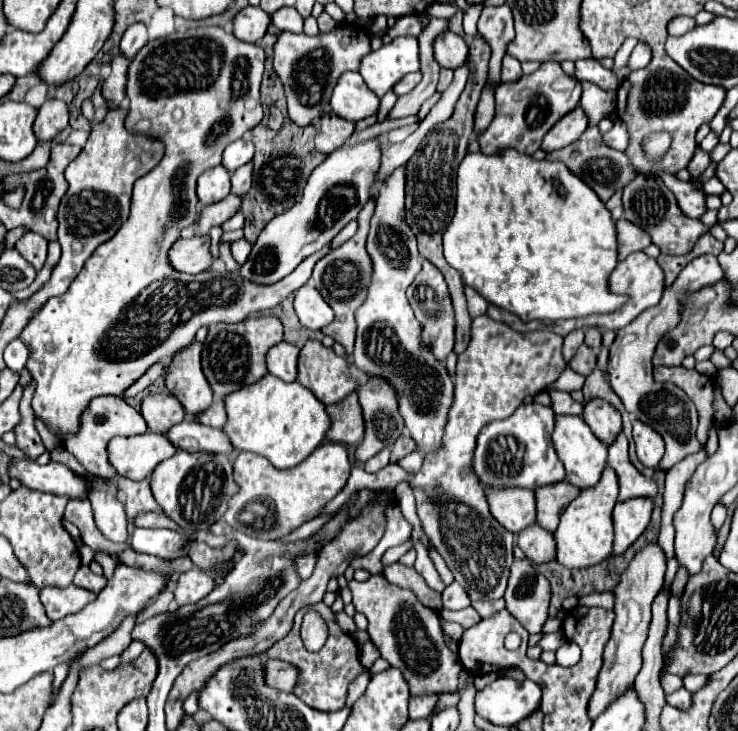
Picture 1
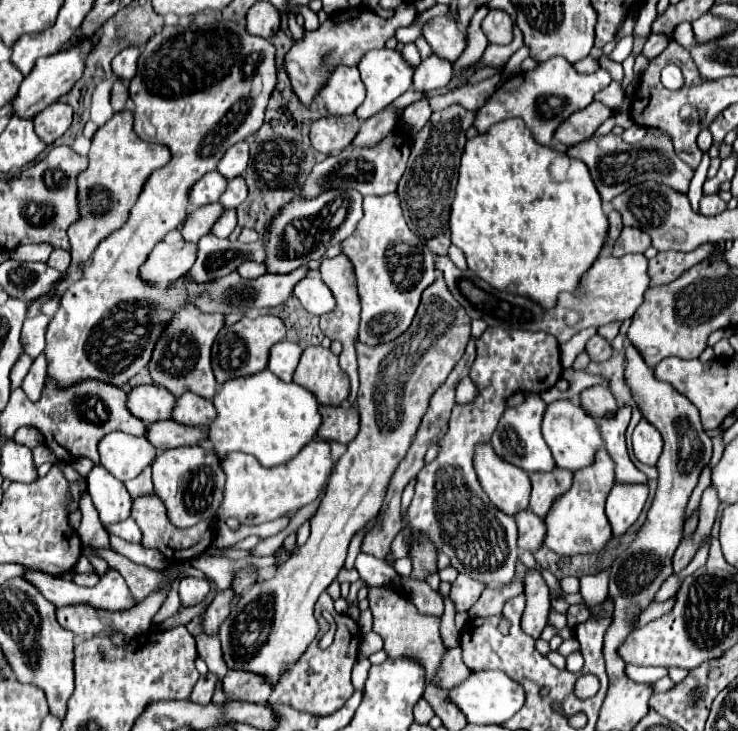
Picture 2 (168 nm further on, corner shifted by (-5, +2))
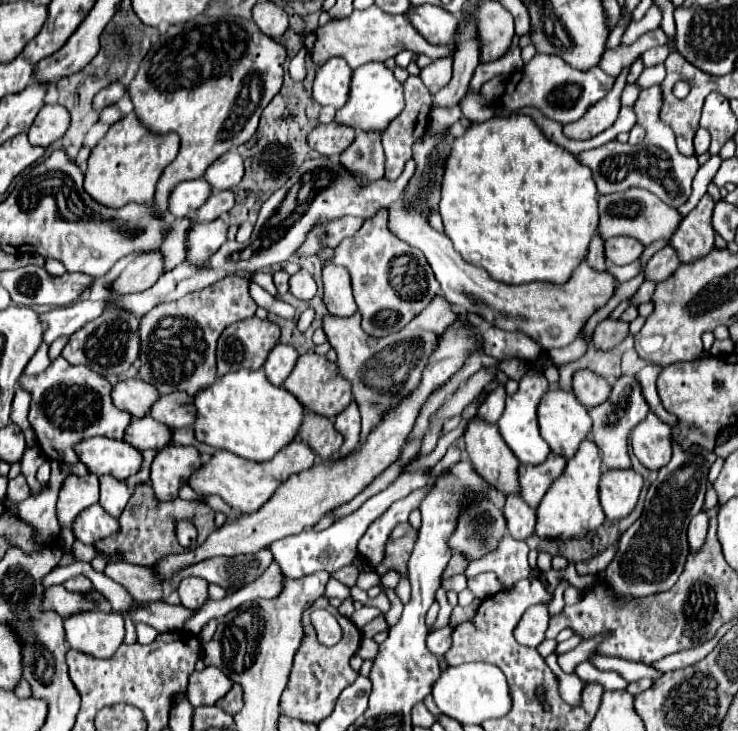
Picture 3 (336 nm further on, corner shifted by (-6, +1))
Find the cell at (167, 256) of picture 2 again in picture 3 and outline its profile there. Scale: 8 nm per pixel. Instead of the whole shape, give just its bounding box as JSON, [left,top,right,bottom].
[112,252,162,294]

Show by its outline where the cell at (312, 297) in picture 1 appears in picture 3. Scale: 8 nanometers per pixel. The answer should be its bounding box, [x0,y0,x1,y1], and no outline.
[290,270,318,302]

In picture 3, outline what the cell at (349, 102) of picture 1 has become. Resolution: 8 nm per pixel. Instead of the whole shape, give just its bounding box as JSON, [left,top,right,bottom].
[314,58,352,108]

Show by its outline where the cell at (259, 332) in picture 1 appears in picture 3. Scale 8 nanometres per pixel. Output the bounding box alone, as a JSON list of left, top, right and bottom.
[218,318,280,376]

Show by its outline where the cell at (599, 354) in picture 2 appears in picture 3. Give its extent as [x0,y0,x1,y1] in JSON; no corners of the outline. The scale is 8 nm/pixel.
[592,318,628,350]

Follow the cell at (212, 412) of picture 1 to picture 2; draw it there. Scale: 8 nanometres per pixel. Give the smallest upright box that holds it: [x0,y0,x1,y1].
[173,393,217,425]

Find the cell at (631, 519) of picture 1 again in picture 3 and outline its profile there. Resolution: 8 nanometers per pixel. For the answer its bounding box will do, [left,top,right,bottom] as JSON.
[600,470,642,520]

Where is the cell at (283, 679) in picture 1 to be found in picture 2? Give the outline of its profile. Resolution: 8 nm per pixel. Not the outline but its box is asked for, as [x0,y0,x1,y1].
[223,669,273,701]

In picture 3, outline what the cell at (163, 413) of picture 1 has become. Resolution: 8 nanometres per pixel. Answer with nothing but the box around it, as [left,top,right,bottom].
[112,380,158,418]

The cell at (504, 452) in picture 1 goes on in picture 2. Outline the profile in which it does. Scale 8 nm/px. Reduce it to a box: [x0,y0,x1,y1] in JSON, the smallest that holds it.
[491,393,557,475]

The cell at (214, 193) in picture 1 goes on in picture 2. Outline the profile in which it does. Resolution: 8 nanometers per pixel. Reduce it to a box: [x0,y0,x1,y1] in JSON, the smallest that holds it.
[191,171,225,209]

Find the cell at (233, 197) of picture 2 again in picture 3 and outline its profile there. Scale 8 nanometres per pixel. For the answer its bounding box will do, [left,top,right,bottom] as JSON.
[190,190,234,224]

